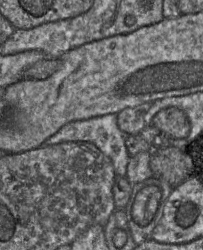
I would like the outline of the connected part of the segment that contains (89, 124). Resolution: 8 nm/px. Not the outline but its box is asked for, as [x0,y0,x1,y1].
[44,113,129,177]

